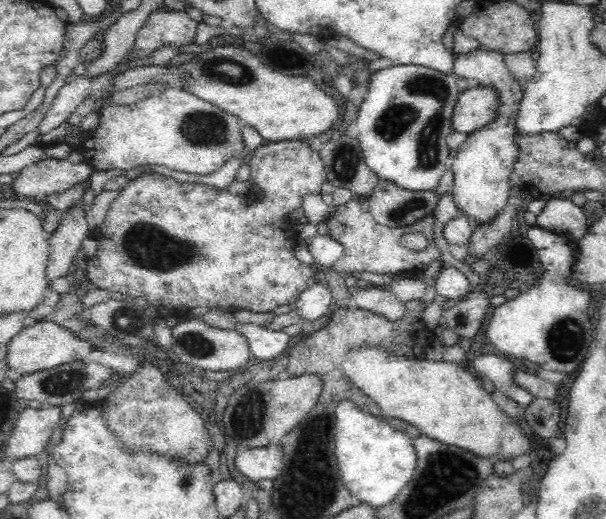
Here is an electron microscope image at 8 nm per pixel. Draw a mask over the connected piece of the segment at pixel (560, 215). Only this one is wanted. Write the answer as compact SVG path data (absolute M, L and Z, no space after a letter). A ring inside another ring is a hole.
M554 198L547 200L543 212L536 215L535 226L563 235L576 244L587 231L587 219L571 199Z

